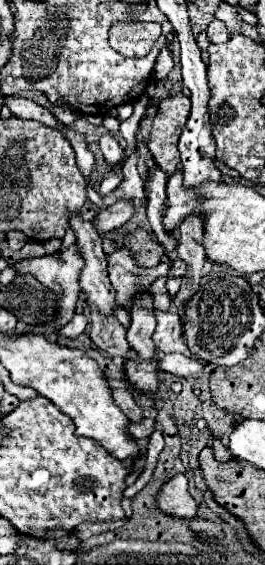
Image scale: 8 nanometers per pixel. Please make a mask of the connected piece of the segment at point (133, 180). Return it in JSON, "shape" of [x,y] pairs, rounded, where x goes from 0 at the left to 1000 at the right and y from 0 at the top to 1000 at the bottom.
{"shape":[[[509,262],[472,290],[464,290],[464,322],[442,329],[442,350],[472,350],[472,354],[532,354],[555,347],[547,340],[547,322],[532,319],[532,312],[517,308],[517,283],[525,283],[525,265]]]}

